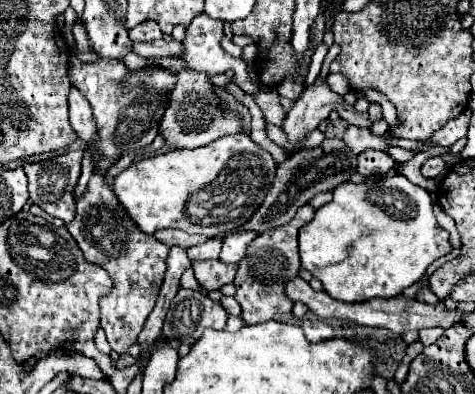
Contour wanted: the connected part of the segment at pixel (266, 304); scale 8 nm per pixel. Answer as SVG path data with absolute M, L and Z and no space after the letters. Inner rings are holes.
M309 204L301 206L297 210L297 216L287 222L285 226L279 226L275 230L267 230L263 234L259 234L255 238L255 242L251 242L251 246L247 246L247 254L245 258L237 264L237 274L235 274L235 300L241 306L241 320L245 324L261 324L261 322L269 322L275 316L281 316L285 312L293 310L293 302L287 298L287 294L283 294L283 284L287 284L291 278L299 276L299 268L301 268L301 260L299 260L299 250L297 250L297 230L311 222L315 214L315 208L311 208Z

